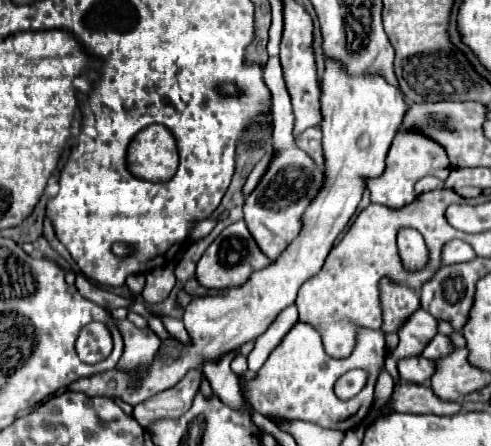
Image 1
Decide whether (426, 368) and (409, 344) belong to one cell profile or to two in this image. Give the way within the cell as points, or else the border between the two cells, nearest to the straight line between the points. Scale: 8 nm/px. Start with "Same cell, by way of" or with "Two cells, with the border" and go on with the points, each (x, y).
Two cells, with the border (401, 381), (398, 370), (398, 362), (400, 362), (400, 360), (403, 359), (419, 356)

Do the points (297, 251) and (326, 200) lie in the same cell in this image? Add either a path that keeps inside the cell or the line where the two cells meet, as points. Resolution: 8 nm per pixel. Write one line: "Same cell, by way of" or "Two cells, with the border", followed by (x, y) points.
Same cell, by way of (310, 244)

